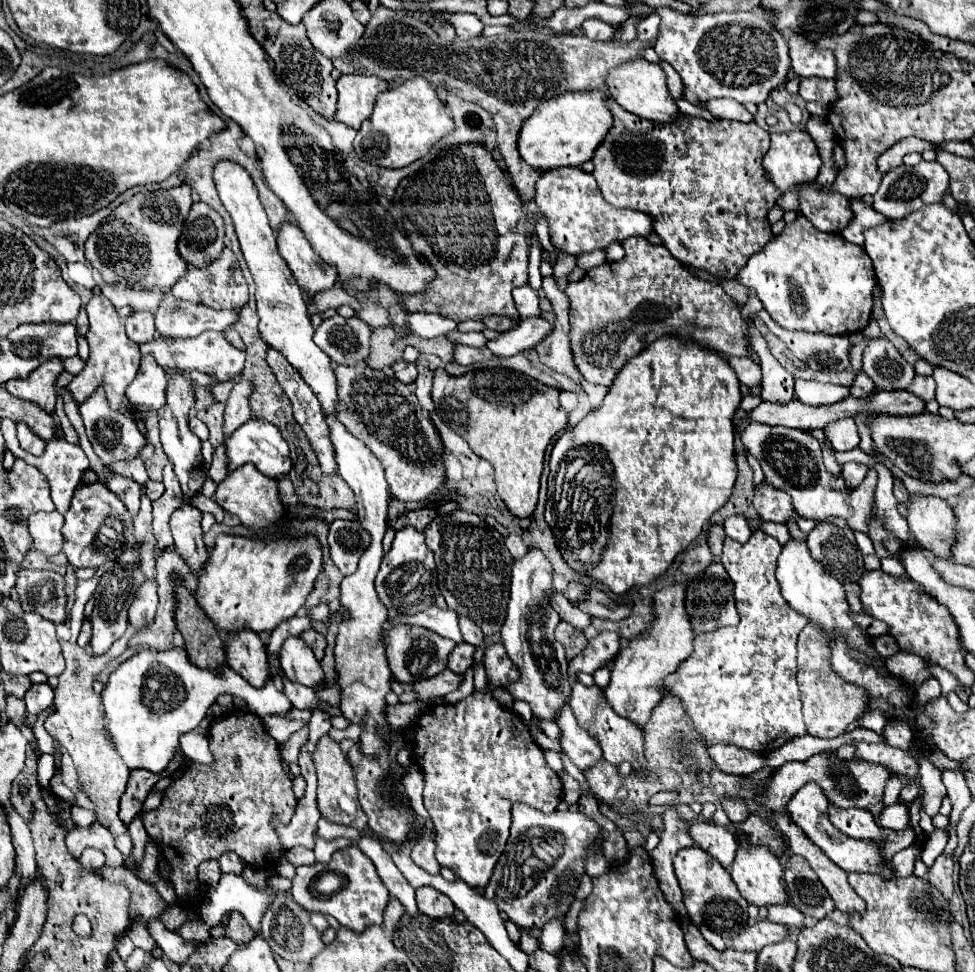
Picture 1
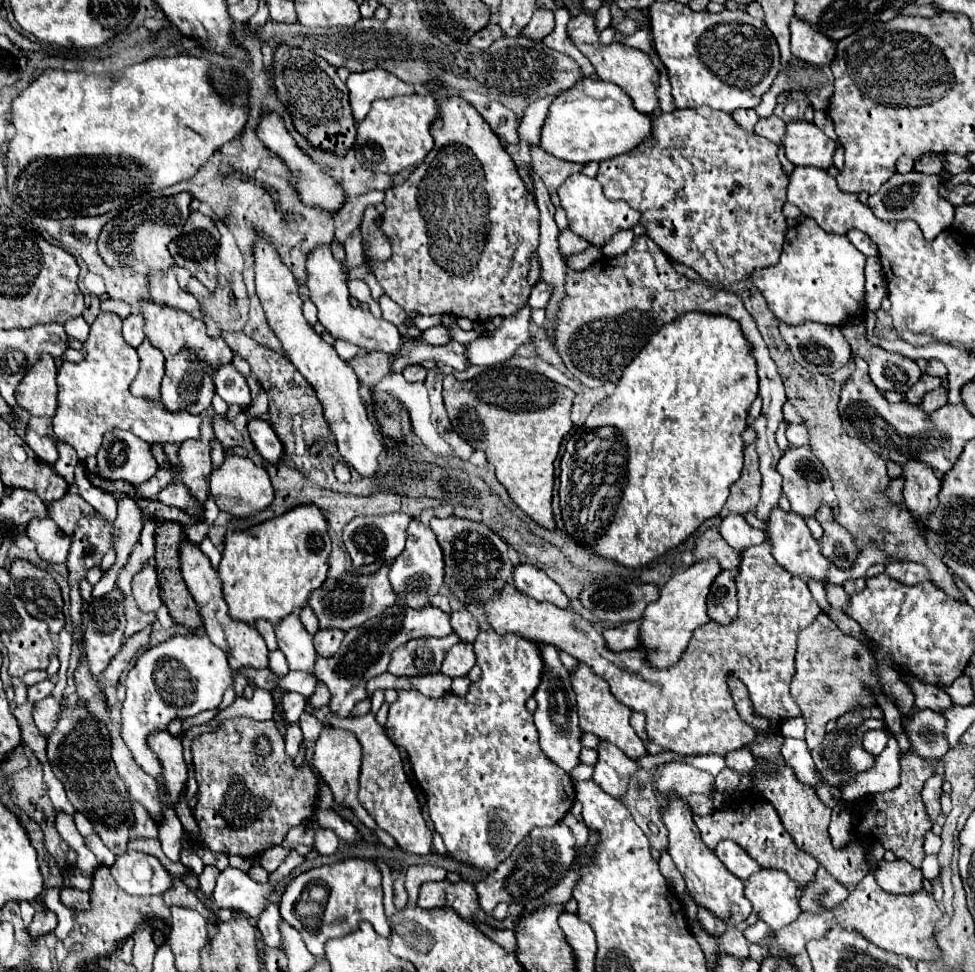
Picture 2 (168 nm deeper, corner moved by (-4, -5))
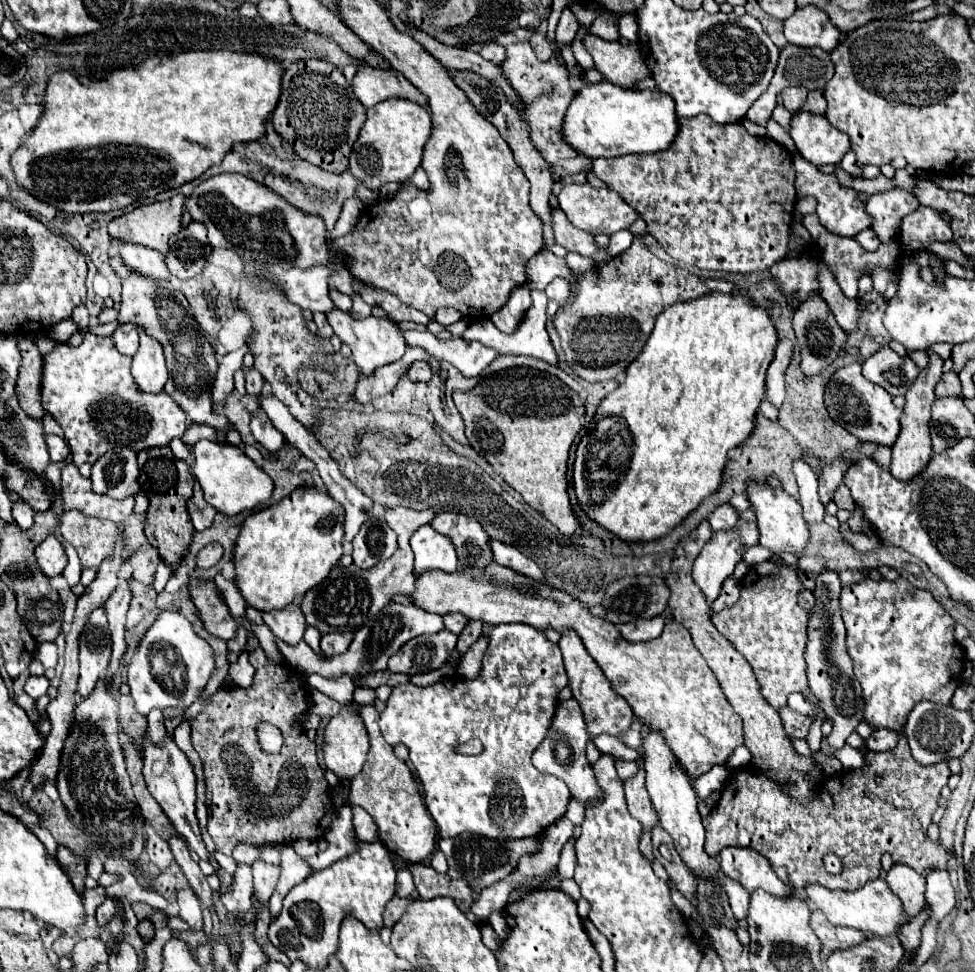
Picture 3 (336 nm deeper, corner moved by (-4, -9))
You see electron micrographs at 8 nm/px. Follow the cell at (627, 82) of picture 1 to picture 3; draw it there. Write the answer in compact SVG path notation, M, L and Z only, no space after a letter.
M587 31L583 45L593 57L597 71L615 85L633 89L635 81L649 77L649 69L643 63L635 43L621 45L619 41L605 41Z

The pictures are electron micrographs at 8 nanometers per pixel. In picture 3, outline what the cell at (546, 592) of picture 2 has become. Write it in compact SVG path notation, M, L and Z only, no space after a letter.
M489 537L489 543L491 543L491 549L493 549L493 559L499 565L505 565L505 567L509 567L509 569L513 569L517 573L523 573L523 575L527 575L531 579L537 579L537 581L543 579L543 573L535 565L535 561L525 557L517 547L505 545L503 541L497 541L493 537Z

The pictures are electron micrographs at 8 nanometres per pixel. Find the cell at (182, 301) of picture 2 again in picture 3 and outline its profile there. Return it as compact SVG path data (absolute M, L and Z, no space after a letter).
M113 241L119 247L123 261L141 275L153 279L169 279L169 269L163 261L163 255L155 249L145 249L143 245L133 245L131 241Z

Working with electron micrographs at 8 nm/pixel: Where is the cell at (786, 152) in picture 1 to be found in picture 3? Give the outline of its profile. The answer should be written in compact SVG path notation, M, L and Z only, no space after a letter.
M795 113L791 119L791 137L801 157L813 165L835 165L849 151L847 133L835 129L825 113Z

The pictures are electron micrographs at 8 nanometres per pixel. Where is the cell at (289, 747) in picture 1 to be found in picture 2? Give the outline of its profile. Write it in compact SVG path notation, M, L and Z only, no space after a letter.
M305 712L302 713L299 722L302 733L309 734L309 741L315 742L320 735L323 725L314 716Z

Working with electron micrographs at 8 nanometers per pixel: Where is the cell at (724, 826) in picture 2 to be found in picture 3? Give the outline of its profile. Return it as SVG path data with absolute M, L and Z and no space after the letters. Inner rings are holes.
M905 735L885 753L865 753L865 767L829 777L825 785L817 785L813 805L797 805L781 785L769 781L757 769L735 769L721 793L719 803L711 809L705 825L705 851L717 857L729 845L751 847L765 855L777 877L803 891L807 883L821 883L827 889L855 891L871 879L879 877L881 855L891 853L893 861L913 867L927 877L933 869L949 869L953 851L927 837L931 815L937 809L941 787L947 785L951 771L947 761L921 765L911 757ZM881 779L881 781L875 781ZM833 853L841 859L843 871L829 875L823 857Z

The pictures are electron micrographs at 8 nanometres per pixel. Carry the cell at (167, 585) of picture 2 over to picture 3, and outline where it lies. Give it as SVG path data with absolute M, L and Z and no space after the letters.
M153 447L137 453L141 463L141 489L149 497L149 509L145 519L145 537L153 547L157 547L161 559L171 567L181 563L183 551L193 539L193 525L187 515L187 501L193 495L193 475L189 473L189 465L177 459L169 447Z

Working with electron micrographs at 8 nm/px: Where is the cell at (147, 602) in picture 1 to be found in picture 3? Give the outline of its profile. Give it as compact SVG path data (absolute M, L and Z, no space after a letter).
M147 545L147 549L139 549L131 555L129 563L133 567L133 577L141 583L153 583L153 575L155 575L155 569L159 565L159 553L157 549L153 549L151 545Z

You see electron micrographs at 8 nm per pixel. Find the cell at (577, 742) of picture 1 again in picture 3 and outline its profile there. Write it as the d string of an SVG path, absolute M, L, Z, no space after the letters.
M637 773L637 777L625 781L623 785L625 785L625 799L629 813L643 825L643 829L659 827L657 813L653 813L653 805L645 789L645 773Z

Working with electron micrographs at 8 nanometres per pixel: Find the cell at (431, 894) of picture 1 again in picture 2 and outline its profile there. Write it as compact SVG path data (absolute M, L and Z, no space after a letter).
M441 881L441 883L425 883L419 889L419 901L417 905L421 909L437 909L437 907L451 907L461 919L479 919L497 929L515 930L518 917L507 916L502 921L495 921L491 916L483 913L477 901L475 887L467 881Z

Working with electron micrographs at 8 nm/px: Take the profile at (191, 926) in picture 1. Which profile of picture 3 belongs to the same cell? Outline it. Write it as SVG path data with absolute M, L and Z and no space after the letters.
M183 889L177 895L177 905L179 905L179 915L191 925L191 929L199 931L203 929L203 911L197 895L191 889Z

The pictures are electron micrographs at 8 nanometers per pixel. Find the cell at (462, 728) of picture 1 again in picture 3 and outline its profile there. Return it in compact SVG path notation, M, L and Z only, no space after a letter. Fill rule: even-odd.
M495 625L495 627L489 627L489 647L485 651L485 657L483 657L483 663L481 663L481 673L467 681L467 679L461 679L461 677L449 677L449 681L437 681L433 685L427 685L427 687L415 687L415 685L397 685L387 701L387 707L381 711L379 715L379 727L381 727L381 733L385 737L387 743L391 745L397 745L397 743L405 743L411 751L409 759L413 761L413 767L417 769L417 775L423 783L423 791L425 791L425 803L427 803L427 809L431 813L431 817L435 819L437 827L439 827L439 835L441 837L455 837L463 831L471 831L471 833L479 833L479 835L485 835L485 837L493 837L493 839L519 839L519 837L531 837L531 835L539 835L543 829L547 829L549 825L553 825L559 817L565 815L567 811L567 803L571 799L571 793L569 789L563 785L563 781L559 781L557 777L553 775L547 775L547 773L539 773L533 763L531 763L531 753L537 749L537 745L545 739L549 727L551 727L551 721L555 717L555 709L557 709L557 693L567 685L567 673L563 669L563 657L561 657L561 651L555 643L551 643L545 633L541 633L539 629L533 629L531 625ZM469 739L479 739L481 745L483 745L483 751L479 755L461 755L461 753L455 753L453 751L453 743L465 743Z

